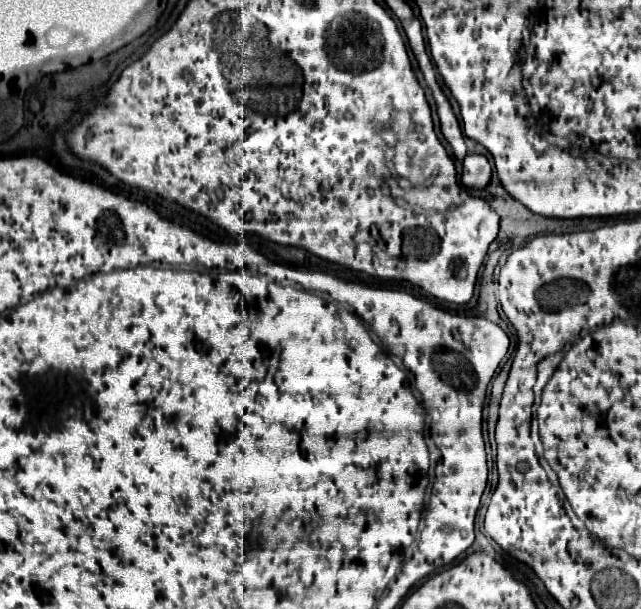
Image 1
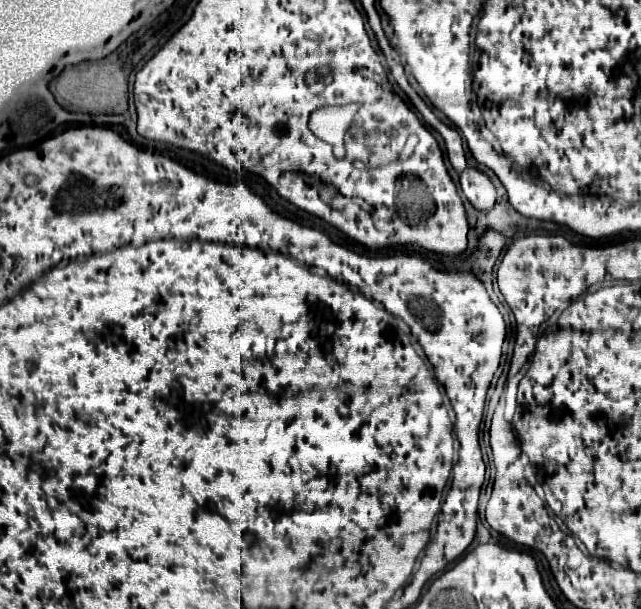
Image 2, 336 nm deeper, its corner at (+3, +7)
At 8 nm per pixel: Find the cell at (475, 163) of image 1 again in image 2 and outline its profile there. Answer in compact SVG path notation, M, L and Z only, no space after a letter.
M466 167L460 173L460 187L466 199L480 209L490 209L496 201L496 189L490 177L474 167Z

